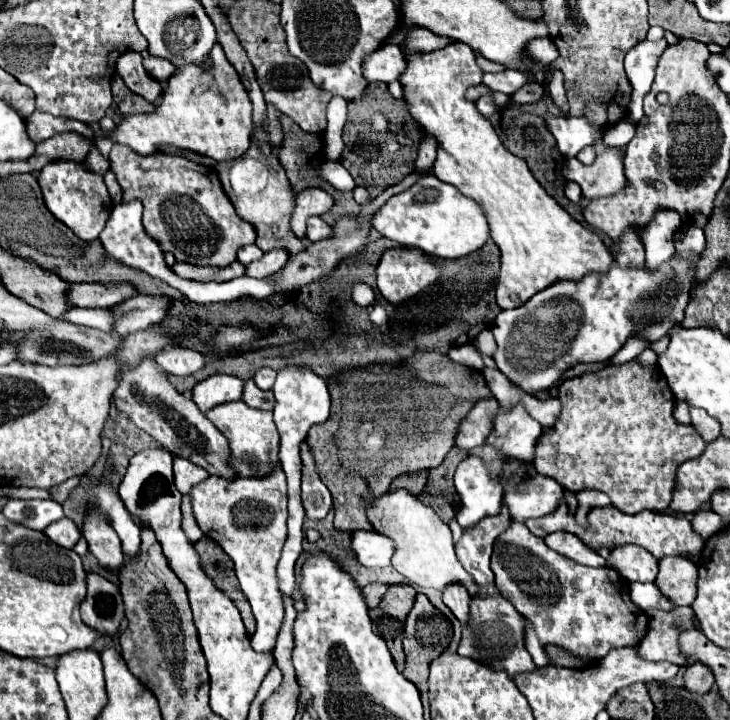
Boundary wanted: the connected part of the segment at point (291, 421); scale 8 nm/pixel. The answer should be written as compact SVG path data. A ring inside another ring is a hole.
M286 364L278 370L276 386L272 388L276 396L276 408L274 408L274 422L280 432L280 464L288 478L288 540L282 550L282 558L278 562L278 586L284 594L292 596L296 586L294 576L294 564L302 552L302 524L304 524L304 508L300 502L300 474L302 474L302 458L300 458L300 446L308 436L308 430L316 424L324 424L330 416L330 394L328 394L328 382L318 376L310 366L302 364Z

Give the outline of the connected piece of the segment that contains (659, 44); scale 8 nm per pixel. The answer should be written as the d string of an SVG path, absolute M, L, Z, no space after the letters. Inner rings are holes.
M664 38L656 40L656 42L640 42L640 44L634 46L634 56L630 56L630 52L626 54L624 68L626 68L628 80L634 88L628 118L634 124L640 122L640 118L642 118L642 98L650 90L658 58L660 58L660 54L664 52L666 46L668 46L668 42Z

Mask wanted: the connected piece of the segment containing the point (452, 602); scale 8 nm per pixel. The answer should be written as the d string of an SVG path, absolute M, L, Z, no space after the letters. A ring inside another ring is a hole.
M454 582L454 586L446 586L444 604L454 612L454 616L462 622L462 626L466 626L466 622L468 622L468 604L470 604L468 590L464 586L458 586L458 582Z

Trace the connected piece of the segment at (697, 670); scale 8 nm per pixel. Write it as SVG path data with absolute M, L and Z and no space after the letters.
M690 664L684 672L684 690L690 690L694 694L708 694L714 684L714 678L710 670L704 664Z

